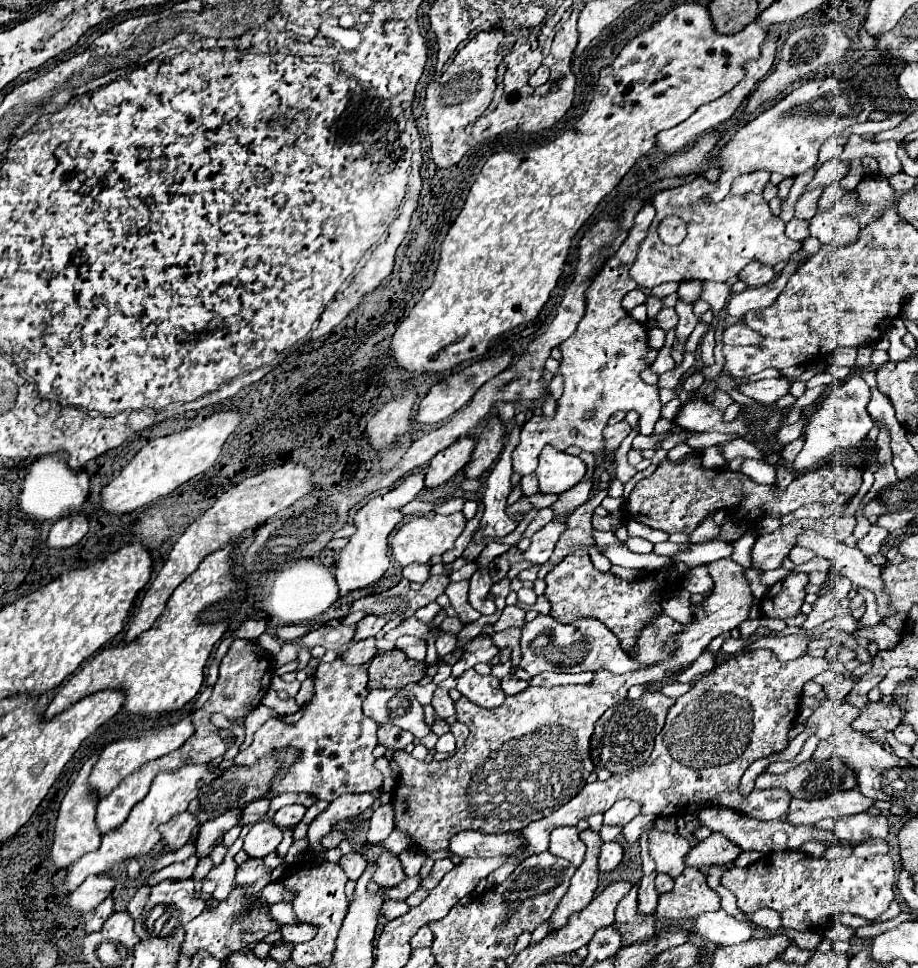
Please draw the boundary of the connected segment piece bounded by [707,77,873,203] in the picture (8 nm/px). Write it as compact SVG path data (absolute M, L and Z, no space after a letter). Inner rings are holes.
M835 77L807 81L799 89L791 91L777 105L749 121L745 127L741 127L735 137L721 149L717 165L723 173L717 183L717 189L707 197L707 201L719 203L729 195L729 189L739 175L757 169L781 173L785 177L797 177L799 173L805 173L817 163L819 149L829 137L843 133L843 129L859 123L861 119L865 123L871 111L871 99L865 93L855 91L845 81L839 81Z

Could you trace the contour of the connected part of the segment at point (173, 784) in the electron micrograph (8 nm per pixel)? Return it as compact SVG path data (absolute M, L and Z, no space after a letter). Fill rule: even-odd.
M187 763L181 769L175 769L171 773L159 773L155 777L147 797L133 807L127 821L123 825L119 825L119 829L105 833L101 847L97 851L83 855L79 861L69 865L69 873L67 873L67 879L65 879L67 891L75 891L85 881L85 877L89 877L89 875L103 875L103 873L119 867L123 861L129 861L137 855L149 853L153 849L155 841L159 841L159 837L161 837L159 825L171 821L173 815L183 813L189 807L189 803L199 795L199 789L203 785L211 783L221 773L223 771L219 767L209 767L209 763Z

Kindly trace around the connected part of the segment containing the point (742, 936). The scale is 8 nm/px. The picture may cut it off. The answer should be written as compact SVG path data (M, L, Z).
M723 909L701 913L693 921L693 935L715 945L739 945L753 939L753 931L751 921L739 921L727 915Z

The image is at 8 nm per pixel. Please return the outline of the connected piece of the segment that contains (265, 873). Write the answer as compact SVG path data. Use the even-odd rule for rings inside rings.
M247 859L239 869L237 869L237 885L249 885L247 889L247 899L251 901L255 895L261 893L263 887L271 883L271 871L263 865L263 859Z

